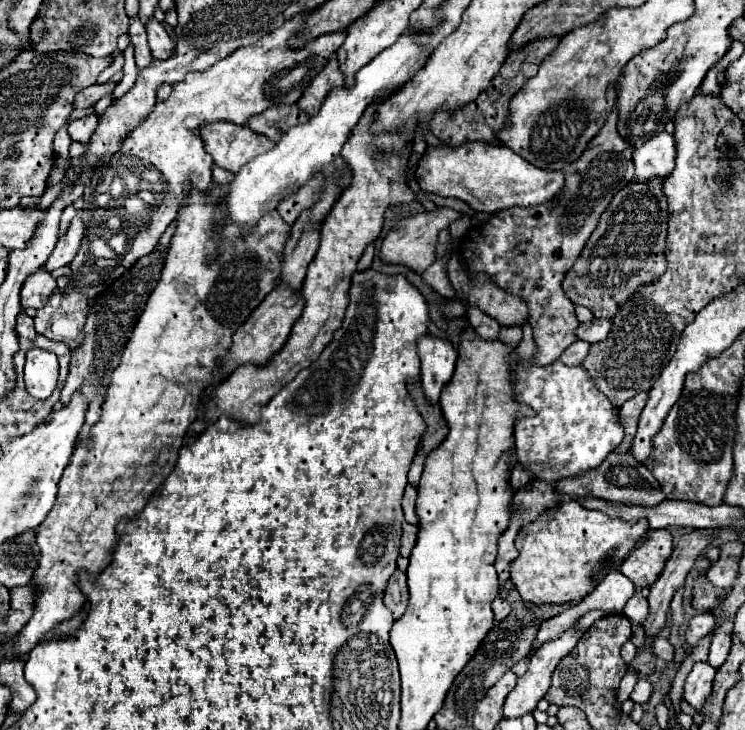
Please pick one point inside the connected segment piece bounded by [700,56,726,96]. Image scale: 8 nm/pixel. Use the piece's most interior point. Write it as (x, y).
(710, 85)

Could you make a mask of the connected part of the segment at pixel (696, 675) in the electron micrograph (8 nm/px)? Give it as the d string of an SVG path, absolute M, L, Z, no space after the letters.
M698 662L694 664L692 672L686 678L684 684L684 700L696 710L700 712L704 708L706 698L712 692L712 680L716 676L716 668L710 668L708 662Z

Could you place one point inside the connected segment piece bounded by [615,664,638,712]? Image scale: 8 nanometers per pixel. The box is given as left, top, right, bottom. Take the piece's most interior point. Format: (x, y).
(627, 684)

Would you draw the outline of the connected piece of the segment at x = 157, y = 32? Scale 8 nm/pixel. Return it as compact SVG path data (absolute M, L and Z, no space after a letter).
M150 20L150 24L146 24L146 32L148 32L148 42L150 42L150 50L154 58L164 60L174 54L176 46L158 20Z

